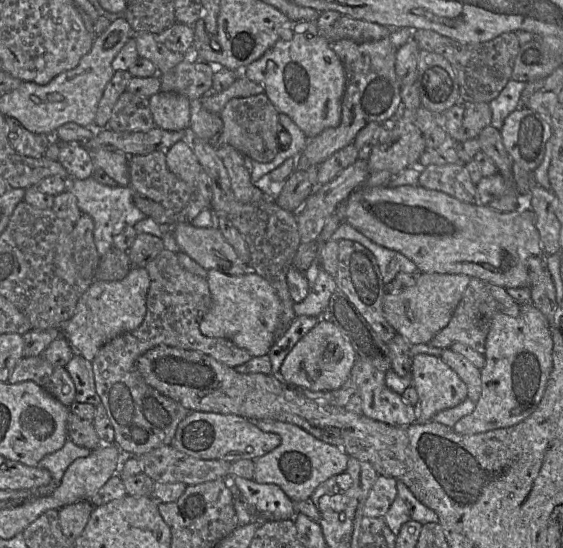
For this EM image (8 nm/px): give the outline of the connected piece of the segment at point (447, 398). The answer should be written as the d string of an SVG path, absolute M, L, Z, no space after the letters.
M417 354L412 357L413 387L418 392L418 422L433 420L439 412L468 398L468 388L459 375L440 357Z

